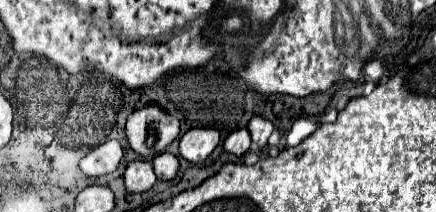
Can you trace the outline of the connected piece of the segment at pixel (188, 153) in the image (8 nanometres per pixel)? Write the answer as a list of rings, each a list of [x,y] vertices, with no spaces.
[[[190,128],[180,138],[180,154],[184,160],[198,164],[204,162],[220,142],[220,132],[216,128]]]

